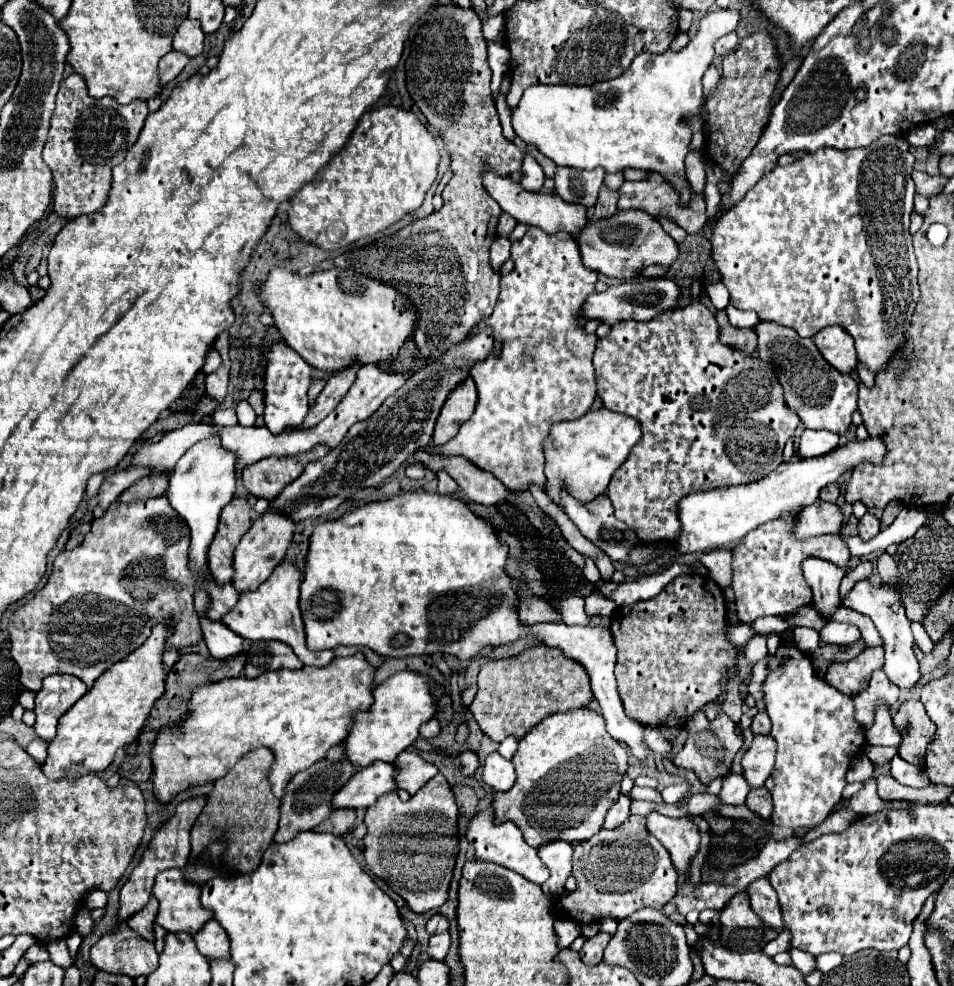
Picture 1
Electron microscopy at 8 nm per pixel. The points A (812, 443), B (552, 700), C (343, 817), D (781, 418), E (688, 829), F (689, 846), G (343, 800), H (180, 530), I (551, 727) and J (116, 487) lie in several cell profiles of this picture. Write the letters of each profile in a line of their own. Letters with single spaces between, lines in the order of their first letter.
A
B
C
D
E F
G
H
I
J

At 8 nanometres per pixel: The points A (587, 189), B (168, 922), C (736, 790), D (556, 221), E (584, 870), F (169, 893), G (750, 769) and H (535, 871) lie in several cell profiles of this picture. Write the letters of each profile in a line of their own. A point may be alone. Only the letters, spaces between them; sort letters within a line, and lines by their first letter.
A
B F
C
D
E
G
H

